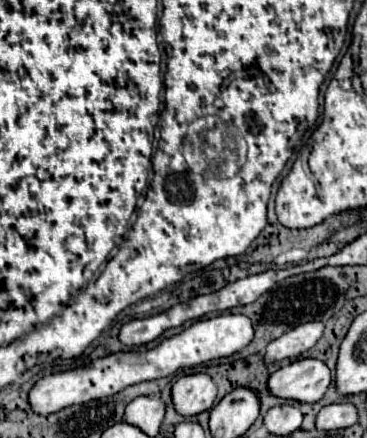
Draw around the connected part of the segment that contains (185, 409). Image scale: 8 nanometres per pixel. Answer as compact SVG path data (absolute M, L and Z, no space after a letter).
M192 373L180 377L172 387L172 401L180 415L192 417L212 409L218 387L208 373Z

